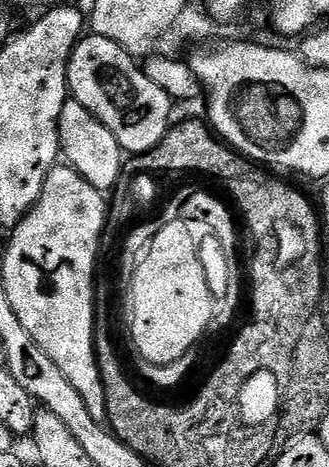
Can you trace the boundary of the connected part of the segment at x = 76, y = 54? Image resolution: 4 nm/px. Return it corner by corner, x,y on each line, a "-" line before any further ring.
81,36
79,43
74,47
72,58
68,61
68,91
71,100
82,103
82,107
86,107
90,115
94,115
106,127
110,127
114,139
118,139
121,149
128,155
149,153
151,149
156,148
161,139
168,134
170,122
173,120
172,98
166,95
166,91
162,91
162,87
150,83
137,58
129,55
118,43
105,37

